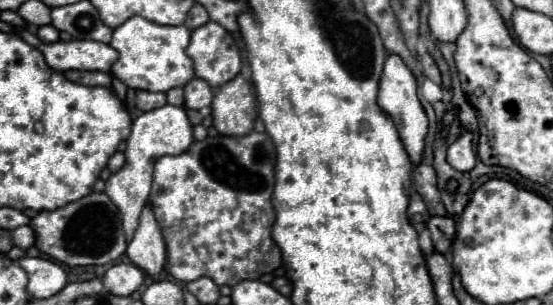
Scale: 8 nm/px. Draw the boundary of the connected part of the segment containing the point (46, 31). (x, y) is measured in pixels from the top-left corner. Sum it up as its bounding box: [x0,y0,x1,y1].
[37,25,59,43]

